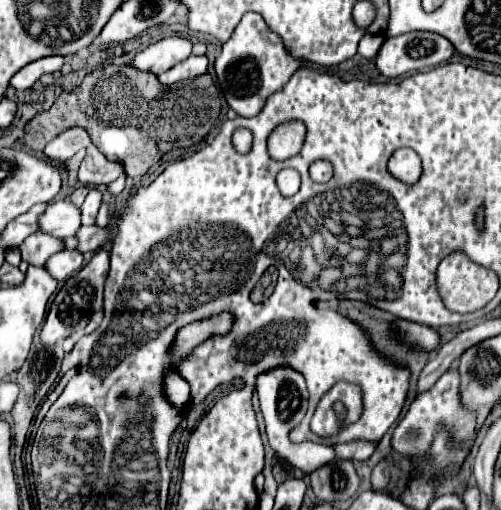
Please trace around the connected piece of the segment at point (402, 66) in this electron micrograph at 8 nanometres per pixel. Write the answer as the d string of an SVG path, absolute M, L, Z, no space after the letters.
M408 32L394 38L386 38L378 56L376 68L386 78L396 78L412 70L438 66L442 60L450 60L454 46L434 32Z

